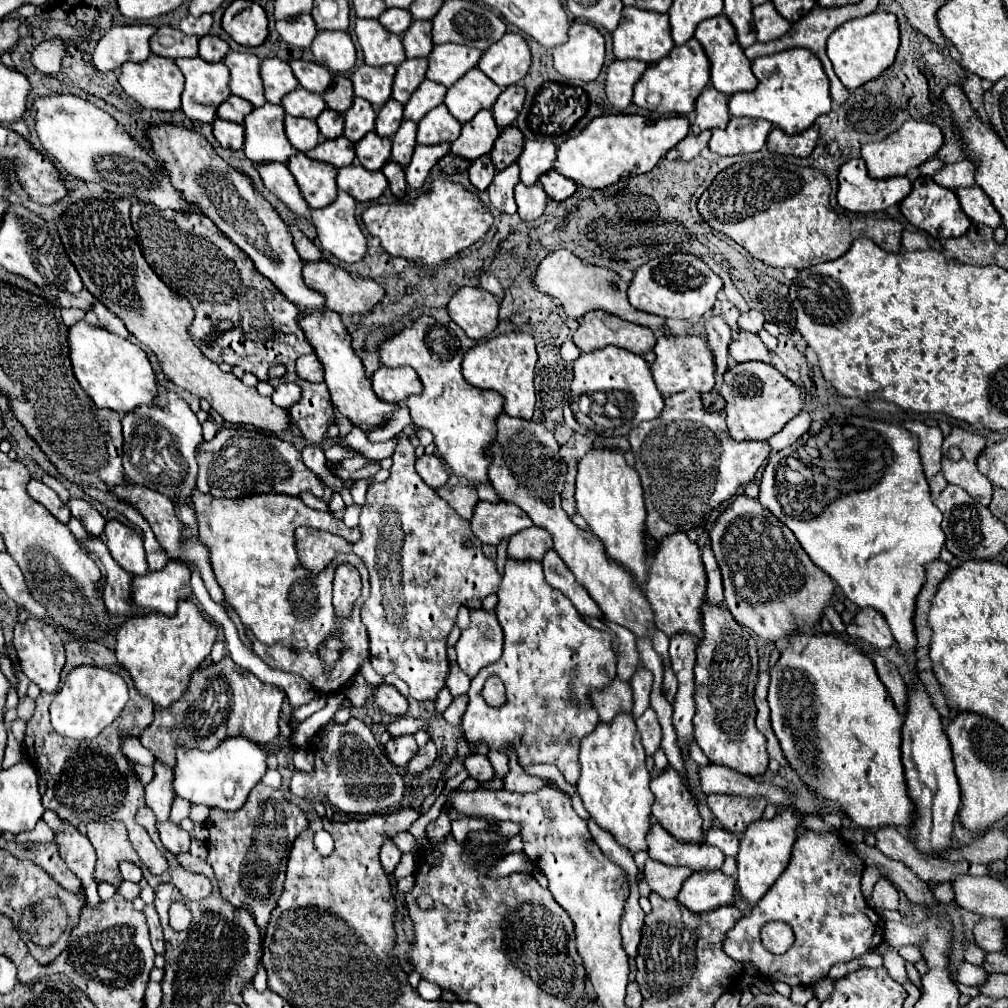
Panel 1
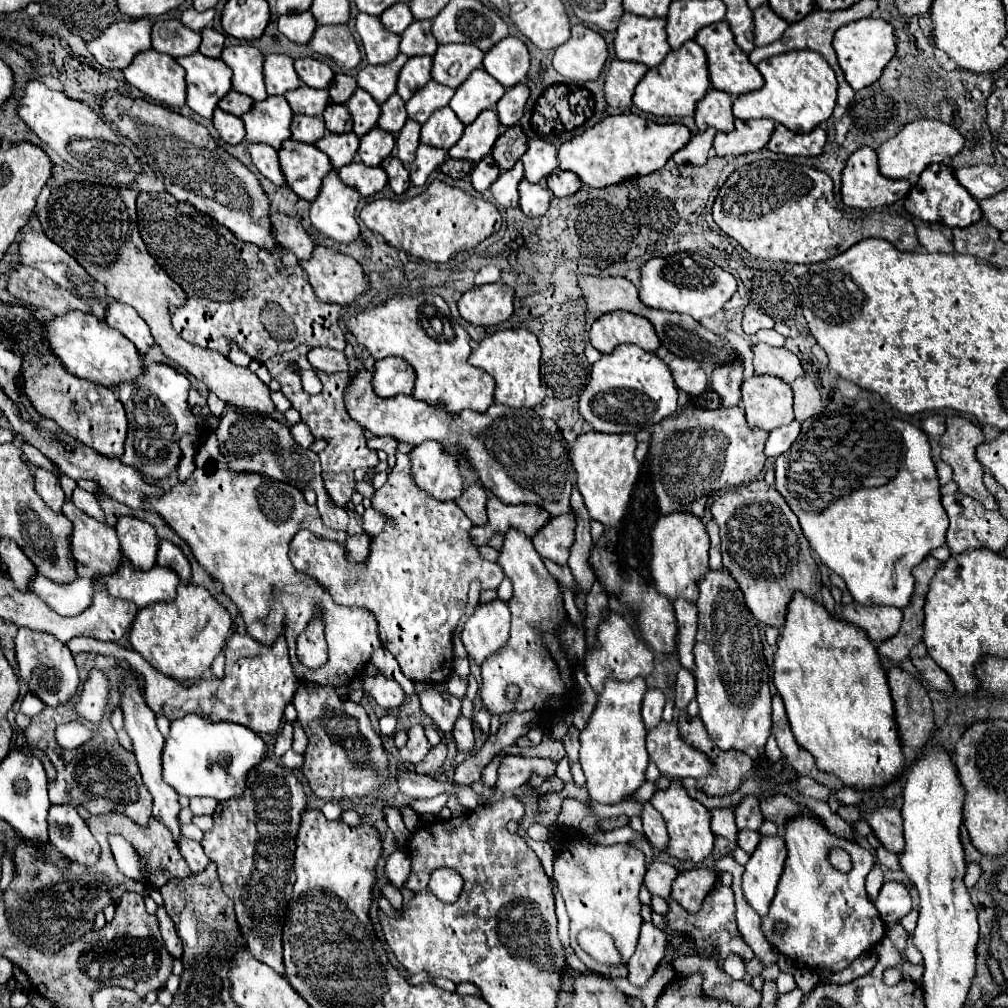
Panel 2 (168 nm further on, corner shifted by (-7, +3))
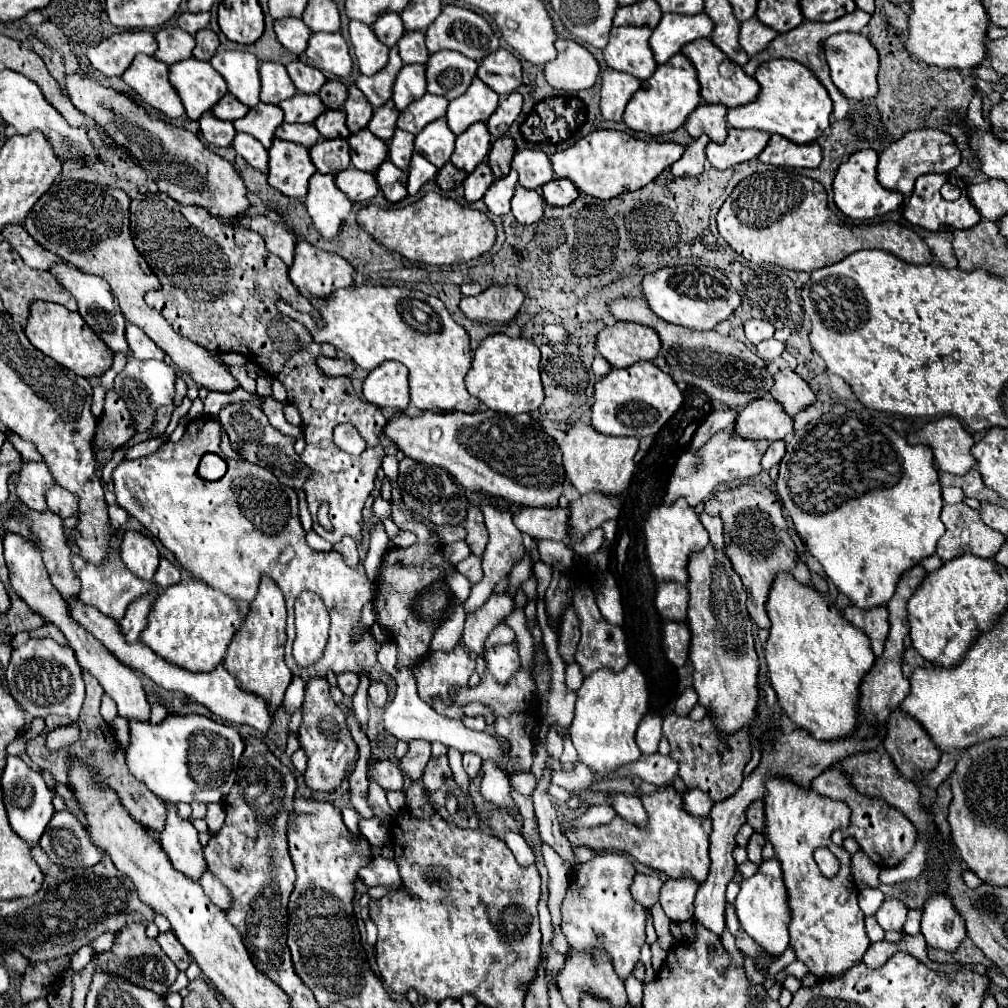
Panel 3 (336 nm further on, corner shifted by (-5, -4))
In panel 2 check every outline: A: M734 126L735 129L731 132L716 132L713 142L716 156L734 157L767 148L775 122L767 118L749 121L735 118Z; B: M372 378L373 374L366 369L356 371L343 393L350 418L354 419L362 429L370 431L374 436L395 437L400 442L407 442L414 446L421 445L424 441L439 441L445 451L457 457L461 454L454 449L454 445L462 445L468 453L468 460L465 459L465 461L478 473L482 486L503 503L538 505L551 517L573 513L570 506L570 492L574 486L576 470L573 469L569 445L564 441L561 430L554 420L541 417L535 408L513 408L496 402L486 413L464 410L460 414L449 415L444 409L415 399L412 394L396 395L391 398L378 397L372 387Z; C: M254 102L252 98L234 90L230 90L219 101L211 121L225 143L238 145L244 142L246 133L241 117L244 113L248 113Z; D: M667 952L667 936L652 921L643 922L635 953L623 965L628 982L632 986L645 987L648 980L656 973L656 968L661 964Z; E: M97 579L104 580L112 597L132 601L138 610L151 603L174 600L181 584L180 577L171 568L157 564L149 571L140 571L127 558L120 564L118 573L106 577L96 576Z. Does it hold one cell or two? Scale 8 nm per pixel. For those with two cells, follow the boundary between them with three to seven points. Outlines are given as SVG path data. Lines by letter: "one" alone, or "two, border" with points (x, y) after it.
A: one
B: one
C: two, border (216, 106), (228, 112), (240, 118)
D: one
E: one

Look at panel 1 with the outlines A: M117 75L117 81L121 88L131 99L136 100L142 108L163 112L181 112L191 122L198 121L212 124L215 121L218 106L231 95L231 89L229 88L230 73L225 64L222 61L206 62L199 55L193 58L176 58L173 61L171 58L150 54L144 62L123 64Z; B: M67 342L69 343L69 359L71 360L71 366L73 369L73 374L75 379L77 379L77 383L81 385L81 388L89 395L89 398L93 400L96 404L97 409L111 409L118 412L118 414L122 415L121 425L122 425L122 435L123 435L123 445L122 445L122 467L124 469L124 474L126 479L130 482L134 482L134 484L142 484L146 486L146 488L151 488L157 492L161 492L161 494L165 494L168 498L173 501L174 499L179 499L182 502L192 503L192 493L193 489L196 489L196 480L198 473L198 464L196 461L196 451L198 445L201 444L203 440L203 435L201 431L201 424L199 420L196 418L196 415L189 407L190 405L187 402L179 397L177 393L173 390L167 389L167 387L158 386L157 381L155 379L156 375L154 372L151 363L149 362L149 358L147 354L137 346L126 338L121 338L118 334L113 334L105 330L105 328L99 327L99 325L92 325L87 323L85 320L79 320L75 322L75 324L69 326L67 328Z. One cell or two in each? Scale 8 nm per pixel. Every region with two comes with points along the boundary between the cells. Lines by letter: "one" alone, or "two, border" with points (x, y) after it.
A: two, border (174, 60), (183, 76), (179, 111)
B: two, border (159, 386), (150, 403), (140, 403), (122, 415)

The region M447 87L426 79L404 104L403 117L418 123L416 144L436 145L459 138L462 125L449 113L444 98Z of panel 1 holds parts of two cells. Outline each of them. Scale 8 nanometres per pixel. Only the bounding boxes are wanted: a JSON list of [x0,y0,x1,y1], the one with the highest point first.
[[404,79,446,123],[416,103,462,145]]

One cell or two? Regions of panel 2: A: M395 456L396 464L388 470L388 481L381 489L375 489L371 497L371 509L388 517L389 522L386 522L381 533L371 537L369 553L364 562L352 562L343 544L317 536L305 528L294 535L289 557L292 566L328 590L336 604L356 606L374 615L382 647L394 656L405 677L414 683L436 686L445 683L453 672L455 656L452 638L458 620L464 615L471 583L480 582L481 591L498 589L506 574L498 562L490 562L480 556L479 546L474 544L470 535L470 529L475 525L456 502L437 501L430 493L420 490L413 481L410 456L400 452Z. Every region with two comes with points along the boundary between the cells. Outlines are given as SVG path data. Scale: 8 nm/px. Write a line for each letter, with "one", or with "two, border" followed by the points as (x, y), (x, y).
A: one

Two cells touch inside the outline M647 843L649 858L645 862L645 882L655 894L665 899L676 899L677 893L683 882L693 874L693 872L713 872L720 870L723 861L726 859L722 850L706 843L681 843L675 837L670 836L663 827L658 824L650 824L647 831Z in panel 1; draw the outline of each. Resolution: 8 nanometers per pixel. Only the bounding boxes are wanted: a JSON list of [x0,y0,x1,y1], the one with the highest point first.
[[647,824,726,872],[644,857,694,899]]

